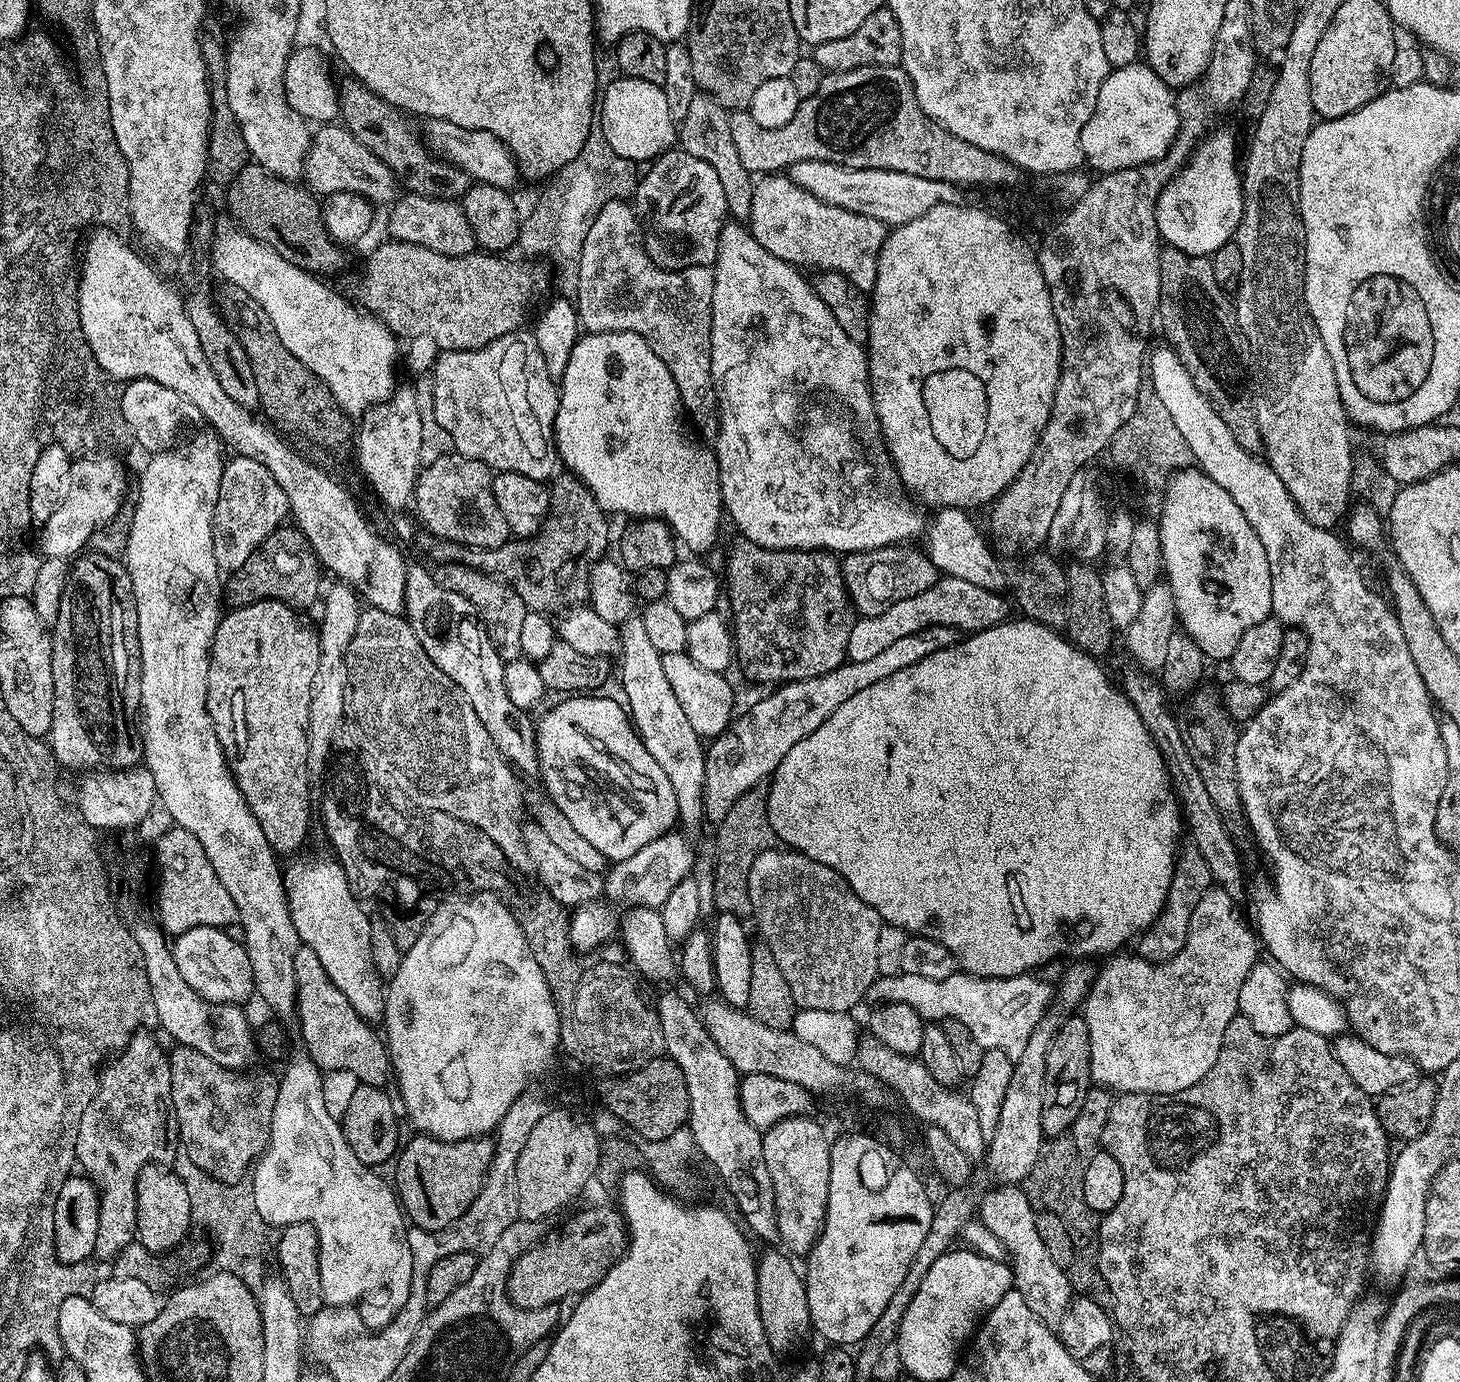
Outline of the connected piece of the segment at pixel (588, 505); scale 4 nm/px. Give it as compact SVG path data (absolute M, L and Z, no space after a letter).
M553 476L550 493L550 511L537 532L523 538L509 538L502 546L475 553L475 567L509 584L532 614L556 614L585 603L588 573L599 560L605 559L604 551L608 548L609 517L577 476Z

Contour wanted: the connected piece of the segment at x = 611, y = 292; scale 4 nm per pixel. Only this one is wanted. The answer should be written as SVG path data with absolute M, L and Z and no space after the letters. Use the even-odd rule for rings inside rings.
M611 200L598 210L598 218L586 234L574 289L579 323L588 332L633 332L646 338L650 350L666 362L691 423L712 433L718 428L716 385L712 382L715 282L715 271L709 266L670 270L654 263L637 209L628 200Z

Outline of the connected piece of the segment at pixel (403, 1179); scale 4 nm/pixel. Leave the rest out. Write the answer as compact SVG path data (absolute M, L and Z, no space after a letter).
M418 1134L399 1151L394 1190L405 1217L413 1227L437 1232L450 1226L478 1198L494 1158L495 1143L483 1136L469 1140L436 1140Z

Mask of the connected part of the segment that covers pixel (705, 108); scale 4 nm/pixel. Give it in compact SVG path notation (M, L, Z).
M697 91L687 107L687 114L684 115L679 127L679 145L681 149L701 158L708 165L713 166L714 172L719 176L723 193L729 202L747 202L754 198L756 180L753 173L746 170L746 166L740 162L738 150L735 149L734 138L731 137L729 113L727 109L717 102L708 93Z

